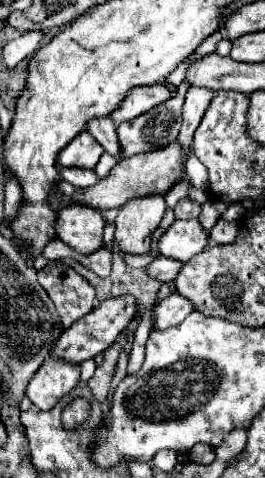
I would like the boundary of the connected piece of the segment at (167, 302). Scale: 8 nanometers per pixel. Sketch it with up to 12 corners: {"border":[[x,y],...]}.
{"border":[[171,294],[155,306],[155,326],[165,330],[183,322],[193,304]]}

